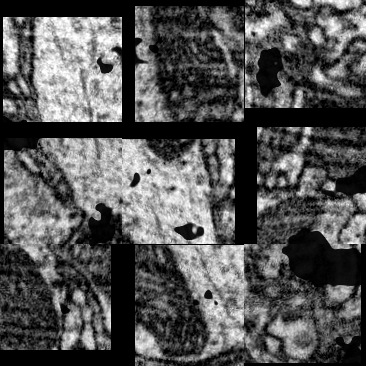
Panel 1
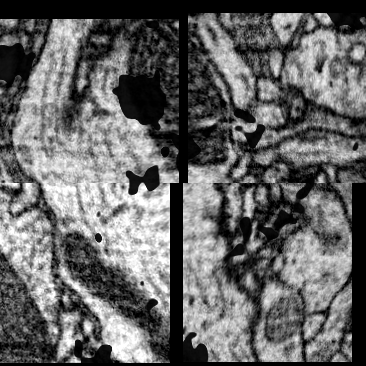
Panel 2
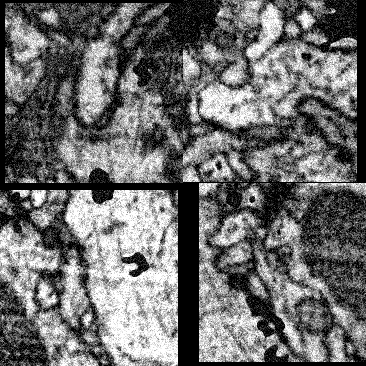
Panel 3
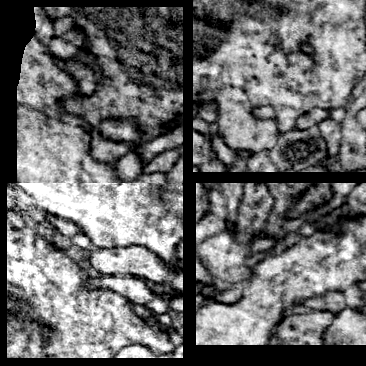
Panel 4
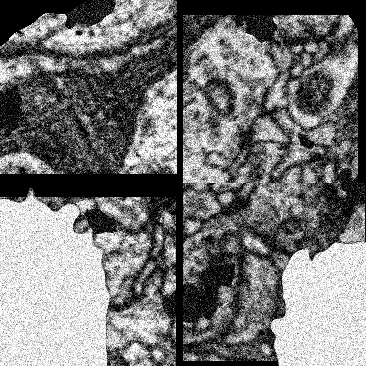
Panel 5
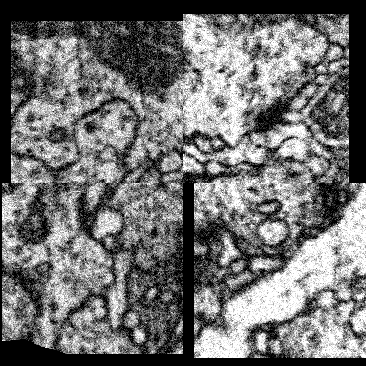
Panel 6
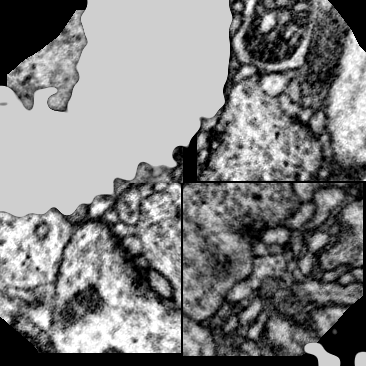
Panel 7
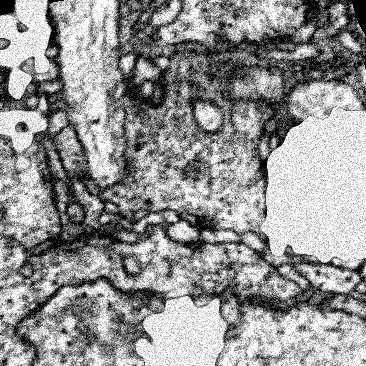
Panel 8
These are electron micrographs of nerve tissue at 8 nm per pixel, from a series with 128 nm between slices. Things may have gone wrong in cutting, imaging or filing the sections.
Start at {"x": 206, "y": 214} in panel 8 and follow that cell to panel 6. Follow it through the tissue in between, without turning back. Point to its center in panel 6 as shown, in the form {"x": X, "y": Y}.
{"x": 154, "y": 195}

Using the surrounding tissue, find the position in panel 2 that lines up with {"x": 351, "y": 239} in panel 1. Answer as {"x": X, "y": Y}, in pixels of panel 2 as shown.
{"x": 330, "y": 232}

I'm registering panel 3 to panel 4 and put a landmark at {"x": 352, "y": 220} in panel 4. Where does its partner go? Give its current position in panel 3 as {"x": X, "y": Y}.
{"x": 139, "y": 41}

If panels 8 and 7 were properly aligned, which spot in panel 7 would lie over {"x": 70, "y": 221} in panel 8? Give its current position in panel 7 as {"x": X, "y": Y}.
{"x": 110, "y": 222}

